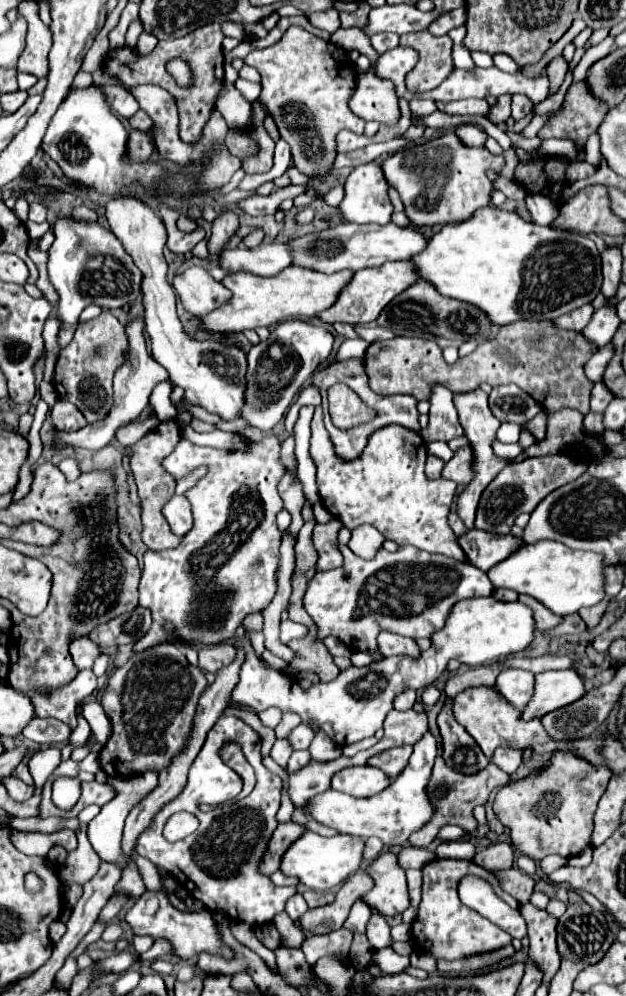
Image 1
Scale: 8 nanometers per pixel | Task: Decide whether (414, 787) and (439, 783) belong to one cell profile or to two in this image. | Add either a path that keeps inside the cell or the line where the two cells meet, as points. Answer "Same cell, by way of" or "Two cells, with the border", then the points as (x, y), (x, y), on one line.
Two cells, with the border (422, 826), (429, 822), (430, 818), (435, 814), (434, 807), (430, 804), (427, 797), (425, 787), (430, 779), (437, 756)

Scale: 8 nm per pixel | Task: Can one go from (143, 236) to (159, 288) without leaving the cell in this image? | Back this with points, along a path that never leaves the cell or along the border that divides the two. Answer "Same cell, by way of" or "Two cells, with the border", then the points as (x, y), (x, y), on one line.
Same cell, by way of (152, 262)

